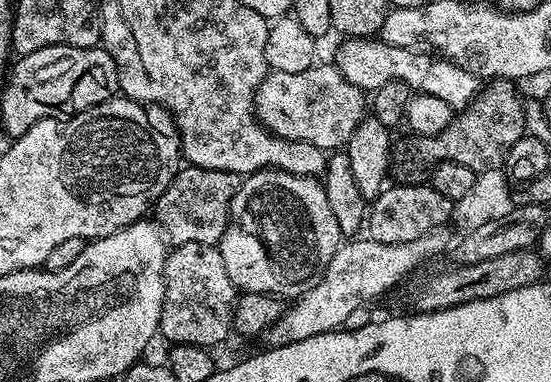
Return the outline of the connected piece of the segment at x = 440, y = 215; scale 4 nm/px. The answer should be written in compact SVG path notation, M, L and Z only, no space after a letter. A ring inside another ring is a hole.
M391 183L370 202L365 233L377 243L409 243L412 239L421 239L421 235L429 235L434 229L444 228L451 209L453 202L429 183Z

